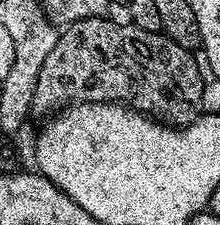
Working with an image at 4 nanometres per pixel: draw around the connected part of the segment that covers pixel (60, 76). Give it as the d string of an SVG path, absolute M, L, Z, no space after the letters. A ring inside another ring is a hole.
M82 18L78 22L69 23L59 33L36 80L33 113L50 116L65 107L73 106L75 102L109 102L133 107L173 127L188 126L202 117L204 84L200 76L199 59L194 59L195 55L191 51L176 44L164 33L142 31L131 24L121 26L114 21L110 18Z

